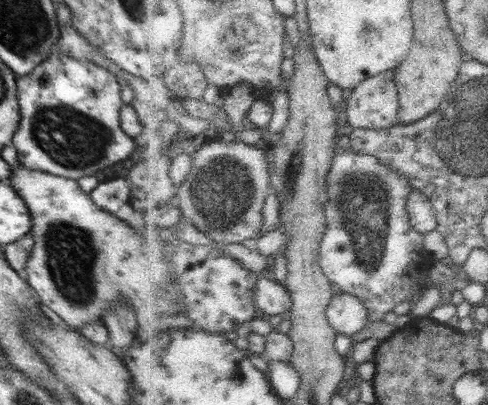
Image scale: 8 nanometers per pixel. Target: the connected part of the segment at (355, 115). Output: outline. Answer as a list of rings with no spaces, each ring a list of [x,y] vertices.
[[[396,70],[370,78],[354,89],[351,98],[347,101],[346,114],[352,127],[365,129],[388,129],[402,123],[399,112],[401,110],[400,90],[396,81]]]

